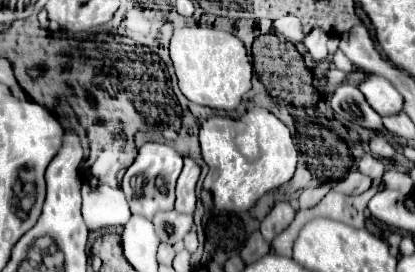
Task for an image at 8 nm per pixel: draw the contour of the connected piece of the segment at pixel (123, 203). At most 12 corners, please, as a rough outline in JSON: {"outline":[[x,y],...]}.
{"outline":[[83,185],[89,231],[125,225],[131,217],[119,187]]}

